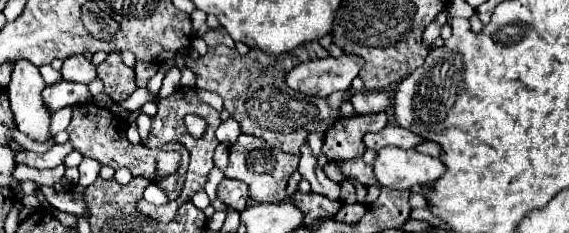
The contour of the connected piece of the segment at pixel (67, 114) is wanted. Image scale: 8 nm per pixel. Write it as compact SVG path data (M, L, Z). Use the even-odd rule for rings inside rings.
M64 107L64 109L60 109L58 113L54 113L54 115L52 115L52 125L50 125L52 135L64 131L64 129L70 125L70 119L72 119L72 107Z

